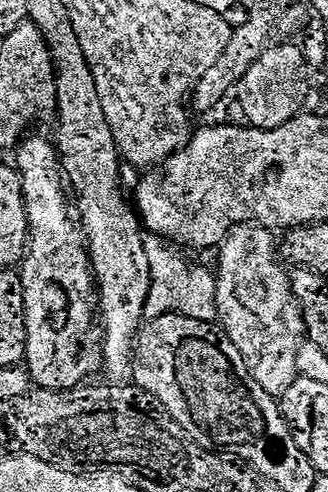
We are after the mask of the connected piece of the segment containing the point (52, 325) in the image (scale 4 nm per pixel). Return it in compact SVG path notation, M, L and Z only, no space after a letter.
M27 137L25 141L18 146L16 150L18 162L16 161L16 169L22 175L22 198L26 201L26 225L28 227L28 253L25 255L24 261L21 263L20 281L24 288L24 309L26 311L26 329L28 339L28 357L26 361L26 370L31 378L31 383L37 388L48 391L66 391L75 390L88 376L96 374L105 367L105 339L98 325L96 317L96 279L94 276L94 268L90 264L90 256L88 253L88 242L84 237L83 231L80 229L79 223L76 221L75 215L72 213L72 206L66 203L66 194L62 191L62 182L64 186L64 171L62 163L58 157L58 151L55 143L50 142L46 138Z

